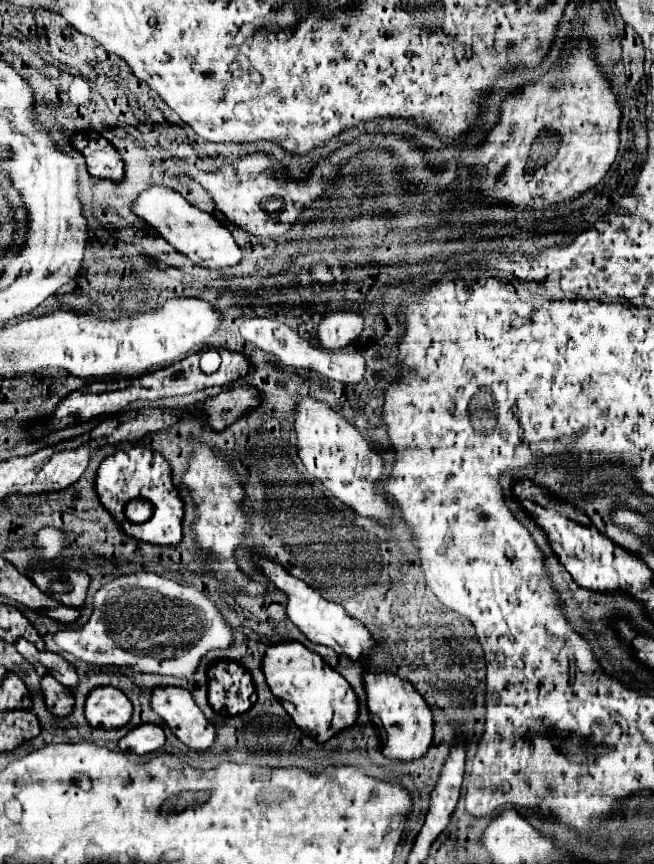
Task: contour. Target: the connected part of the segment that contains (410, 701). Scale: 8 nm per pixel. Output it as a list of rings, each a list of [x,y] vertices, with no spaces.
[[[367,672],[365,676],[365,692],[371,722],[381,738],[381,752],[393,760],[417,760],[425,756],[433,740],[433,718],[431,708],[423,700],[423,696],[407,682],[389,672]]]

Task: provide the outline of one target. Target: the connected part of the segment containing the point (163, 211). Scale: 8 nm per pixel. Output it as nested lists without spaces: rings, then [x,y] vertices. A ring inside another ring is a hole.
[[[151,186],[143,190],[133,200],[133,212],[139,216],[145,224],[155,228],[171,246],[175,246],[179,252],[189,256],[193,262],[205,266],[205,268],[227,268],[235,266],[241,260],[241,250],[235,244],[229,228],[221,224],[213,214],[207,214],[195,206],[191,206],[179,192],[165,188],[165,186]]]

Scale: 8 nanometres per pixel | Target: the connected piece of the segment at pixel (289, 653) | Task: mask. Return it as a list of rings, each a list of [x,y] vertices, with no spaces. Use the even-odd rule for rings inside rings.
[[[285,642],[269,646],[263,658],[263,672],[271,692],[283,704],[295,726],[319,744],[355,726],[359,716],[359,702],[349,682],[321,660],[319,654],[299,642]]]

